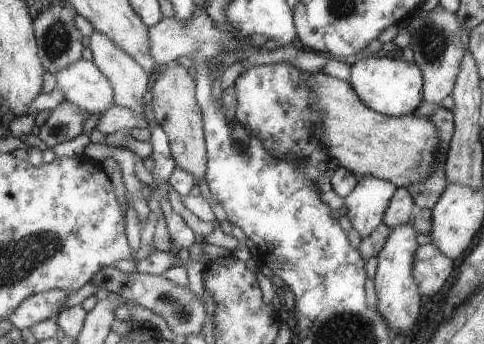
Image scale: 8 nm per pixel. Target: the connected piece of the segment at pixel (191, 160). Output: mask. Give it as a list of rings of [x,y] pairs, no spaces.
[[[173,61],[164,65],[158,72],[152,88],[152,110],[156,123],[168,136],[171,156],[175,164],[192,174],[198,184],[207,172],[207,149],[201,109],[195,98],[195,81],[191,70]]]

